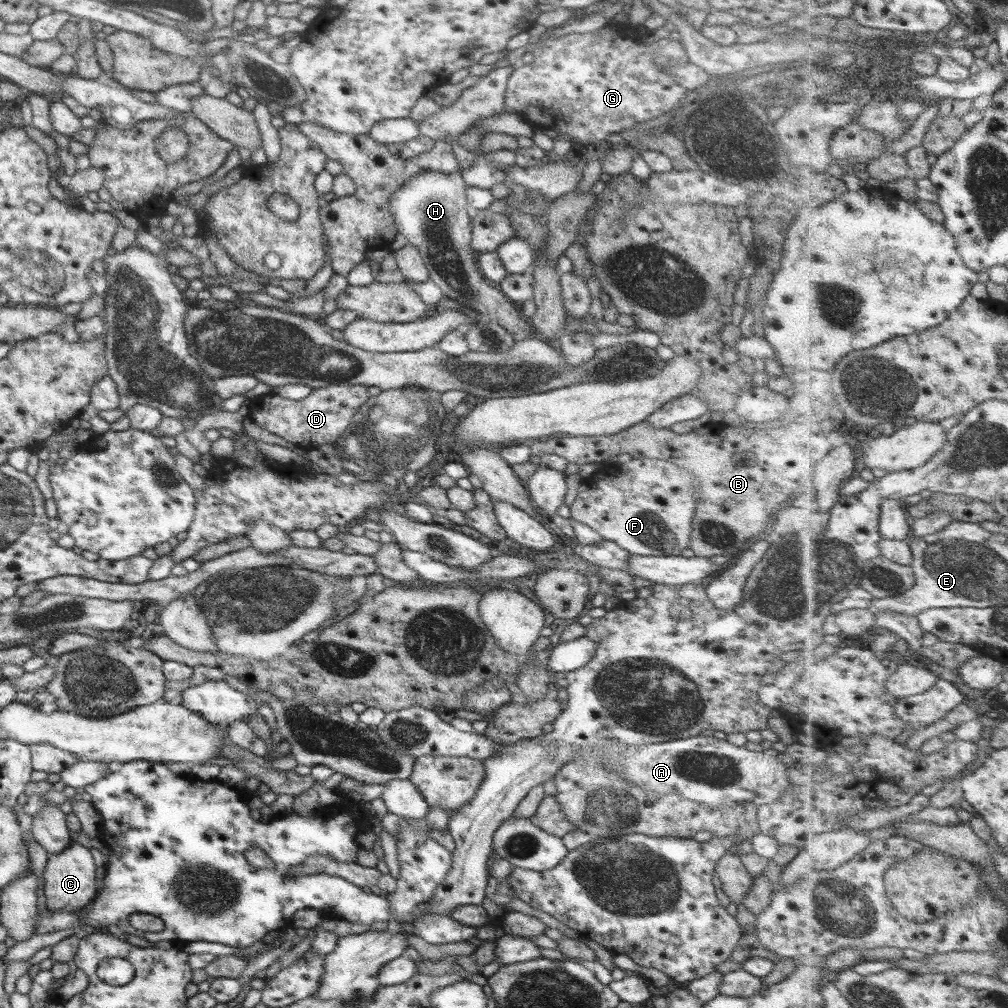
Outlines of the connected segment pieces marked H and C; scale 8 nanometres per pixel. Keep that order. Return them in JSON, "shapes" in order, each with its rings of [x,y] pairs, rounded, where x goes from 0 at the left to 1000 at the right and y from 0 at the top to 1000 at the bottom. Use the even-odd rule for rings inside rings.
{"shapes":[[[[420,170],[405,177],[385,198],[391,227],[414,248],[425,277],[436,286],[439,295],[483,313],[485,320],[492,320],[512,336],[530,333],[525,318],[519,315],[515,306],[509,306],[504,296],[474,269],[469,248],[465,245],[467,209],[462,199],[462,186],[455,170],[445,173]]],[[[75,834],[59,845],[47,849],[45,863],[42,870],[42,884],[47,904],[61,904],[65,909],[71,909],[74,904],[88,897],[95,886],[94,881],[94,859],[89,843]]]]}

